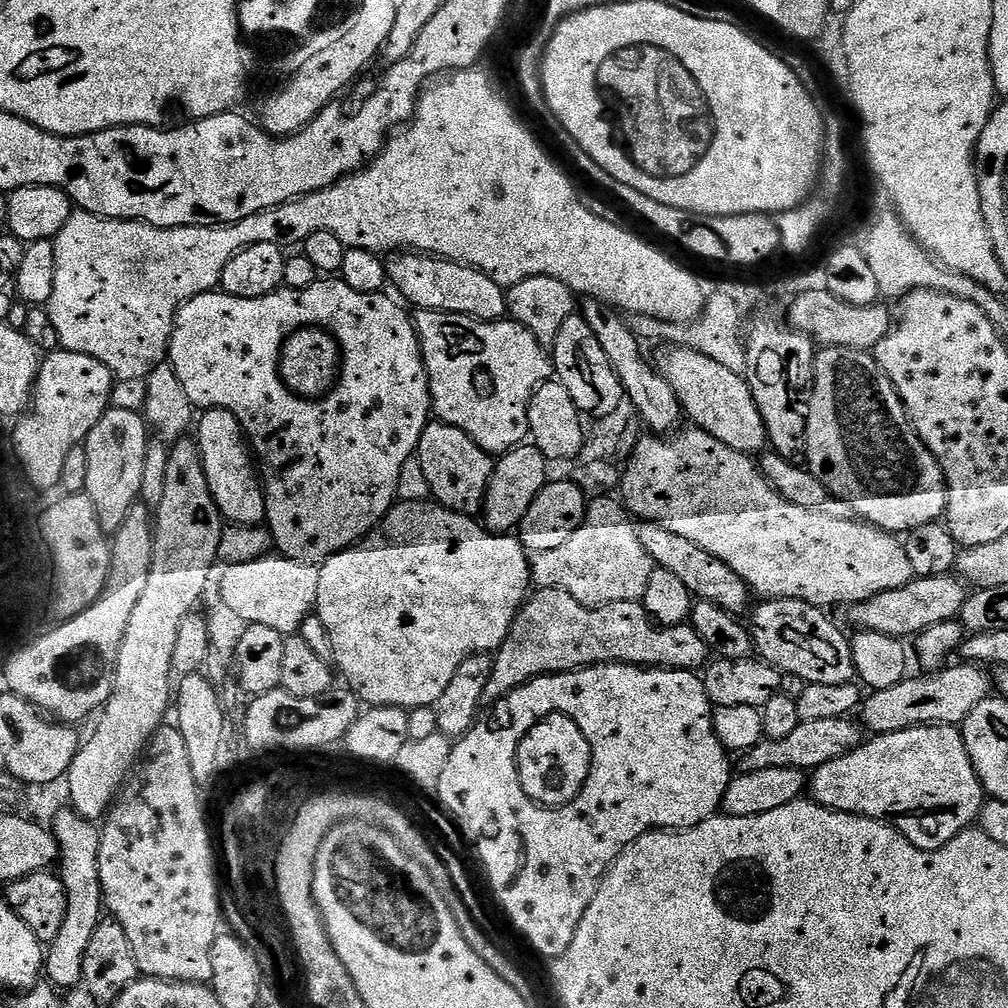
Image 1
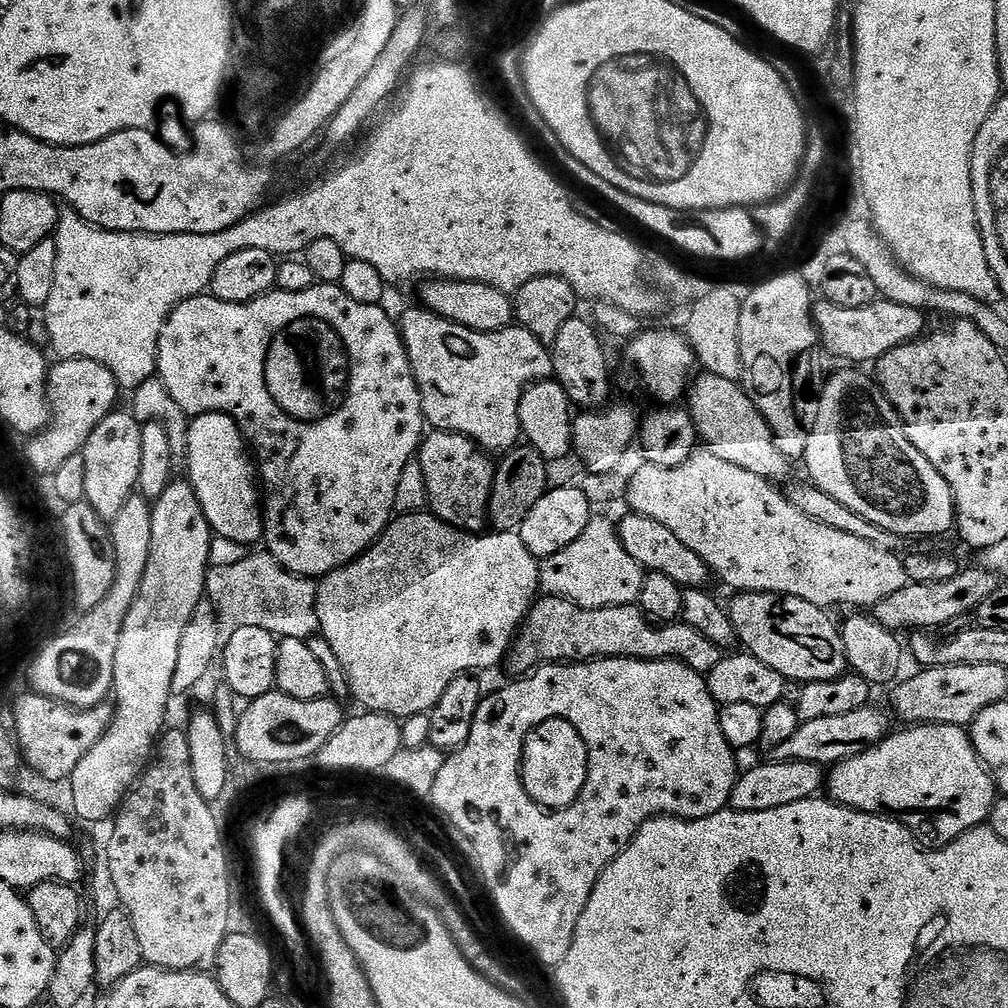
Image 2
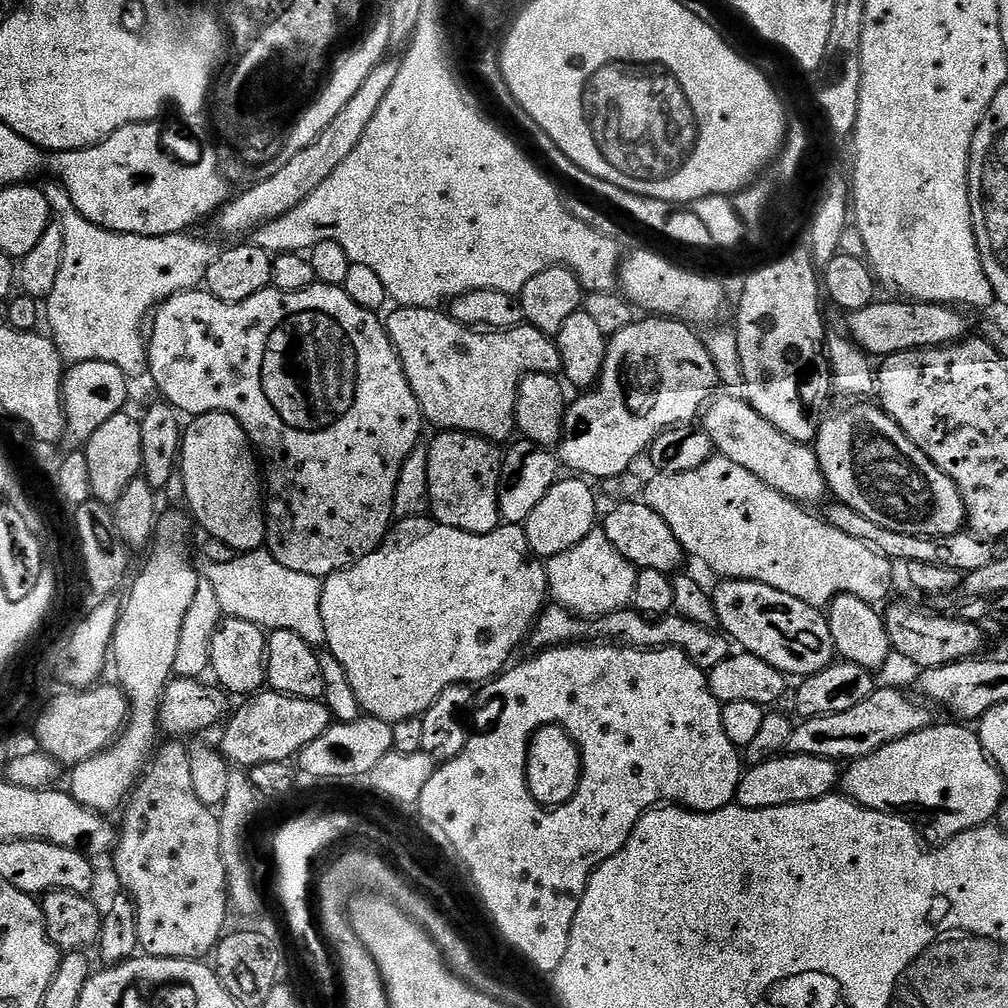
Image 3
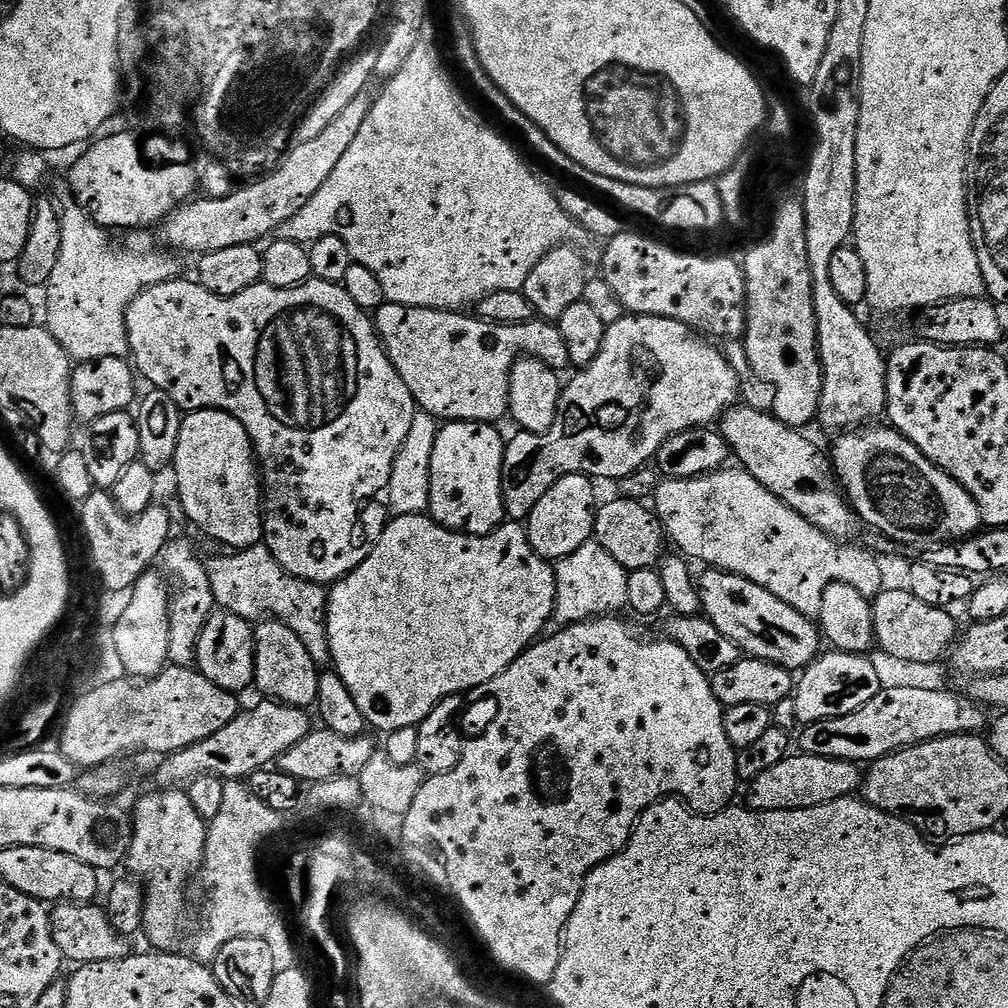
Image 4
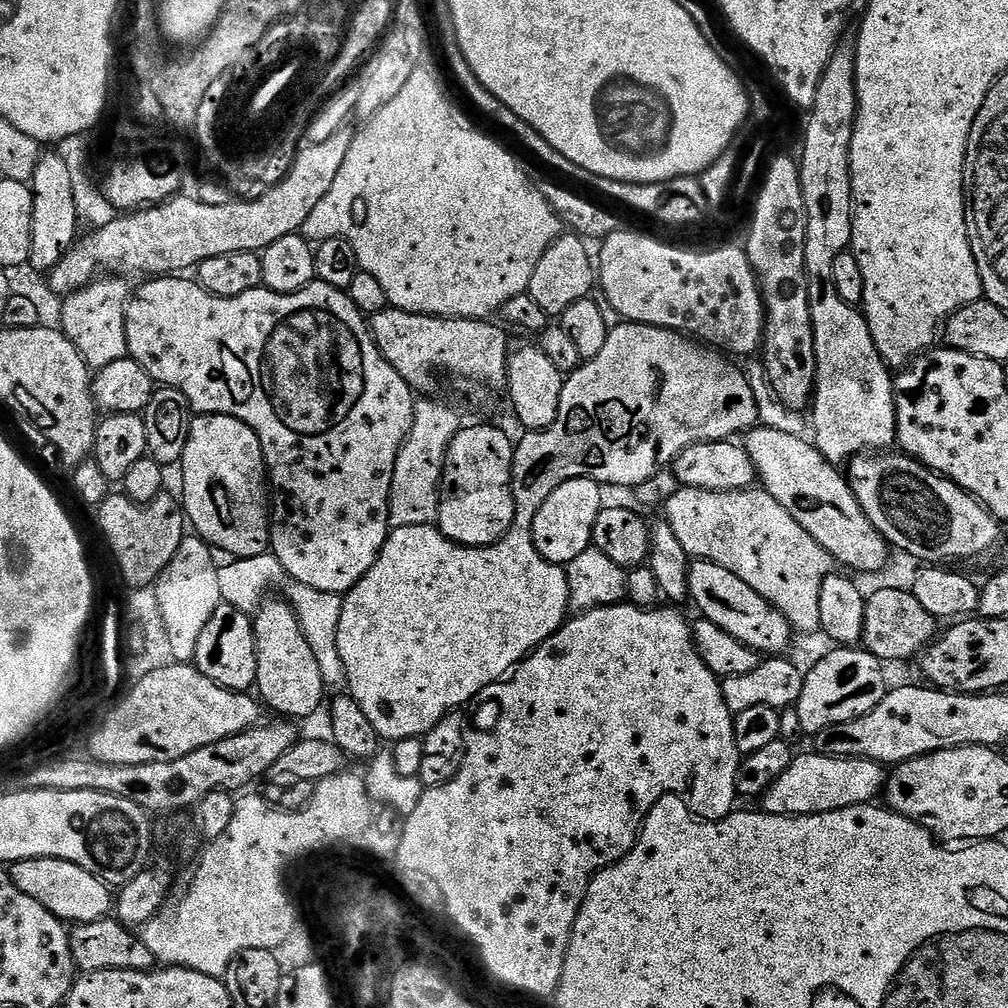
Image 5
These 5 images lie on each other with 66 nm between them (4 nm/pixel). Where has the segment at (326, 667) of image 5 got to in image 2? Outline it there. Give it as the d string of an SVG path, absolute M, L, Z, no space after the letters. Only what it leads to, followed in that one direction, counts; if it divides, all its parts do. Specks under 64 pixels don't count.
M267 552L247 553L233 565L221 568L209 567L206 585L207 599L216 606L217 613L229 620L229 625L258 626L277 638L298 638L309 640L320 630L315 579L287 572L281 564Z

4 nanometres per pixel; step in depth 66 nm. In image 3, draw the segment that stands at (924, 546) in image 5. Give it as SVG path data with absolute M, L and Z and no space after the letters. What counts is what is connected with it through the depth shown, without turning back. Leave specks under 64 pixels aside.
M868 402L849 403L849 408L819 421L814 451L829 493L839 503L858 510L858 514L866 514L870 522L898 534L949 536L961 531L966 517L954 482L914 446L879 403L864 403Z

